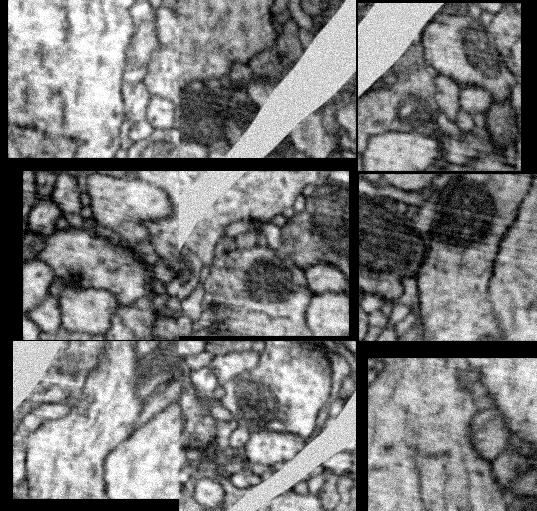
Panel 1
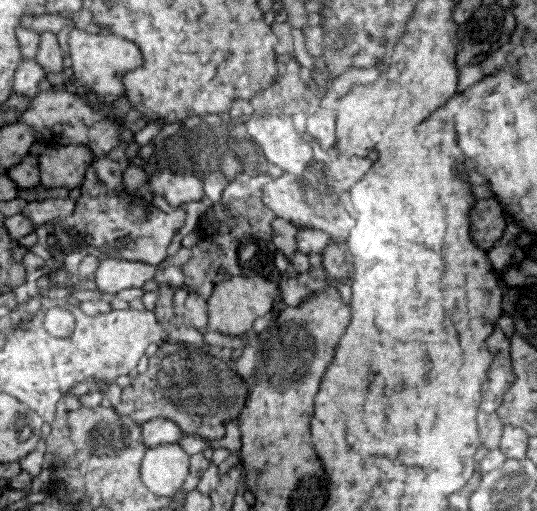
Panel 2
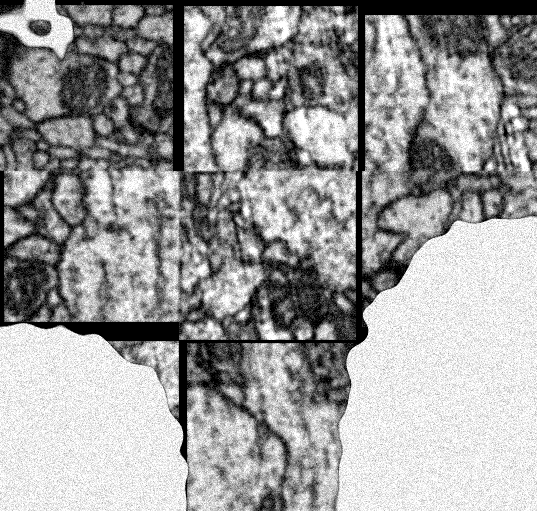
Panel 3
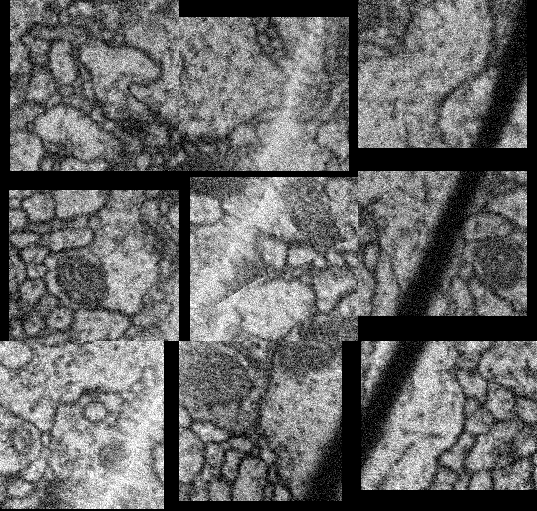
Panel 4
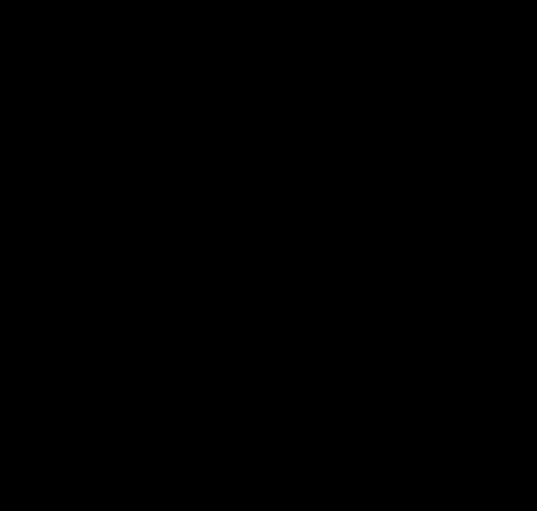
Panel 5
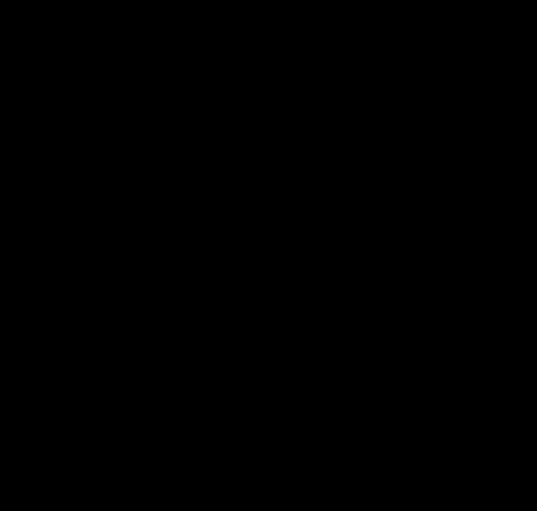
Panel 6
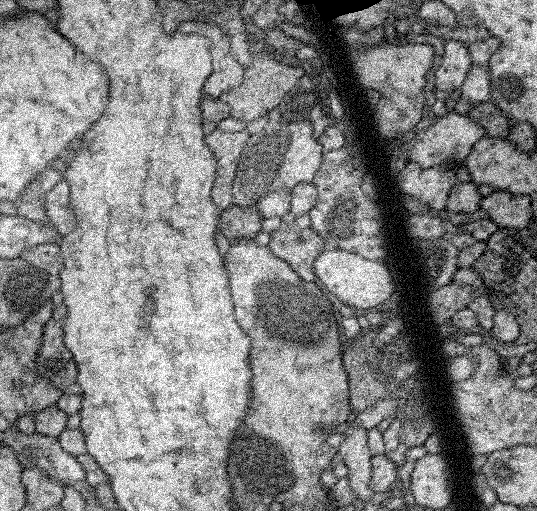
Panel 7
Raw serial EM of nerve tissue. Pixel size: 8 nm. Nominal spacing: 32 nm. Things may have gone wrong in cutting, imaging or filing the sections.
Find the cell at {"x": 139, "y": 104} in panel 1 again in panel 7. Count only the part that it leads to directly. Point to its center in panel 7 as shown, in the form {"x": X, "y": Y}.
{"x": 68, "y": 403}

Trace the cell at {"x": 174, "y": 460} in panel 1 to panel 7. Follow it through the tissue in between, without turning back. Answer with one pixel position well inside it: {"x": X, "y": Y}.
{"x": 38, "y": 96}

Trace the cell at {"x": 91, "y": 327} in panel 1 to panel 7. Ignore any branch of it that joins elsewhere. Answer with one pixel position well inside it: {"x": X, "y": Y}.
{"x": 433, "y": 185}

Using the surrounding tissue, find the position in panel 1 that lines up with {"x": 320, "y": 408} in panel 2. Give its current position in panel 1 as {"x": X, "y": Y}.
{"x": 500, "y": 267}

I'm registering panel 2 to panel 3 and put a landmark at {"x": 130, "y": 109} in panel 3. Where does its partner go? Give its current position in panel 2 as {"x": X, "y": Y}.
{"x": 22, "y": 270}

